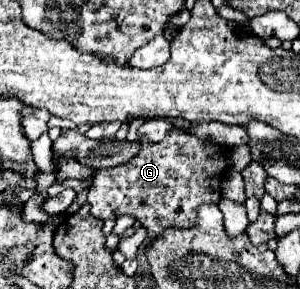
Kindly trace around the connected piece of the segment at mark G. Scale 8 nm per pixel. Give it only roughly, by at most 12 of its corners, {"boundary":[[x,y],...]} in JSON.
{"boundary":[[173,127],[95,171],[101,221],[133,215],[157,239],[221,201],[227,145]]}

